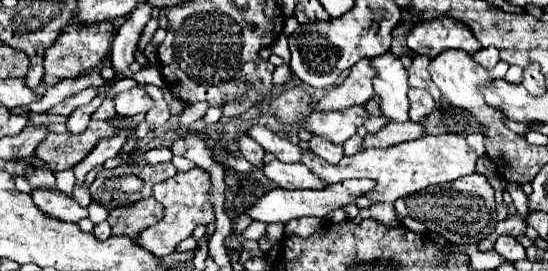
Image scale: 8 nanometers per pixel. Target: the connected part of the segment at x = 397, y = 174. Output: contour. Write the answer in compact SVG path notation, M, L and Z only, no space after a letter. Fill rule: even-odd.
M263 124L251 126L247 132L255 142L263 146L265 152L273 152L281 162L303 162L311 172L315 172L321 180L335 184L345 178L373 178L377 180L377 186L367 194L369 198L377 202L395 202L401 196L413 194L421 188L433 186L433 184L445 184L451 180L457 180L465 174L475 172L477 164L477 154L475 150L465 142L463 136L459 134L437 134L437 136L423 136L413 142L405 142L393 148L367 148L357 152L355 156L345 156L339 164L331 166L325 160L313 156L311 150L303 150L297 144L291 144L287 138L277 136Z

